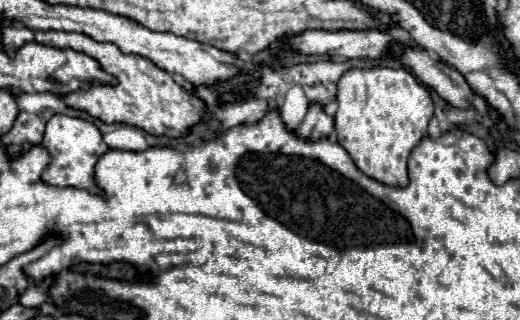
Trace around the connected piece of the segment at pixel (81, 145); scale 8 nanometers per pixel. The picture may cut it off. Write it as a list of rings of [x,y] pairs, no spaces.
[[[55,114],[45,128],[45,136],[43,136],[43,146],[51,152],[51,166],[47,168],[47,172],[43,174],[43,180],[47,184],[53,186],[71,186],[71,188],[83,188],[89,192],[97,192],[103,194],[93,180],[93,166],[99,160],[99,156],[103,156],[109,148],[105,146],[105,142],[101,140],[101,132],[97,130],[95,124],[81,120],[81,118],[71,118],[71,116],[63,116],[63,114]]]

